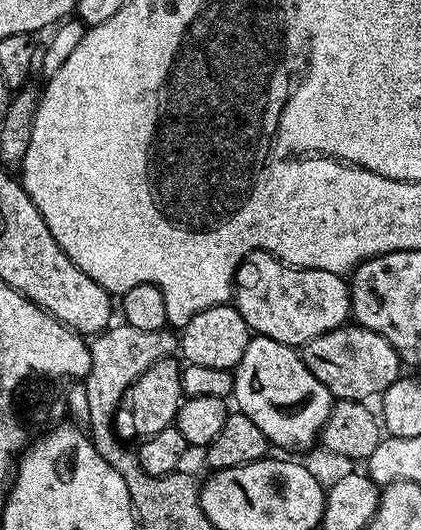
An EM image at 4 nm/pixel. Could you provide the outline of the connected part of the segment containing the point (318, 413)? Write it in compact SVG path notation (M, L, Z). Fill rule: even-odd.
M255 335L245 348L245 354L241 361L233 368L235 377L235 389L233 392L233 403L237 406L238 414L249 417L261 433L265 433L268 444L279 447L288 447L291 451L299 451L307 447L311 442L320 438L325 421L331 412L333 397L313 373L303 364L302 354L296 348L285 345L281 341L273 341L264 335Z

